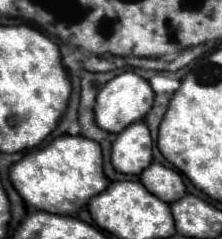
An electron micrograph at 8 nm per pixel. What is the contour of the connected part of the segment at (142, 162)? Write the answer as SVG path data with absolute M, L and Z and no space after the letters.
M144 121L128 125L112 143L112 165L120 173L140 175L152 163L152 137Z

